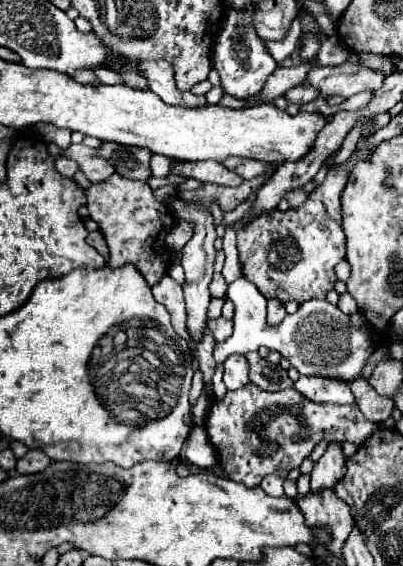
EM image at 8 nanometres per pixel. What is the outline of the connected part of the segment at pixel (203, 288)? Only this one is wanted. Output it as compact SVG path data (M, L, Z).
M174 200L172 202L172 208L174 208L174 214L176 218L180 220L188 220L188 222L194 222L194 236L190 238L190 242L182 248L182 268L184 268L184 300L186 300L186 328L188 328L188 334L190 334L190 340L188 340L188 350L190 350L190 356L192 360L196 362L196 344L200 342L200 336L206 332L206 308L208 308L208 302L210 302L210 292L208 292L208 284L212 280L212 264L214 264L214 258L216 258L216 250L214 250L214 240L216 240L216 230L214 230L214 224L212 224L212 214L210 212L204 212L196 206L188 206L184 208L186 204L180 202L180 200Z

